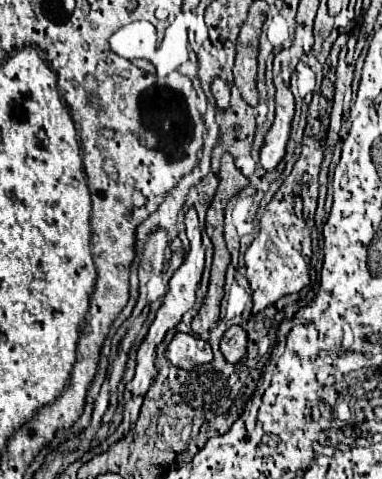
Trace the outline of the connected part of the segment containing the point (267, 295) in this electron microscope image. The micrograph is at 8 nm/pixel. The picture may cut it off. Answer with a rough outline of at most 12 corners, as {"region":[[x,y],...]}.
{"region":[[334,86],[248,246],[252,314],[308,282]]}

